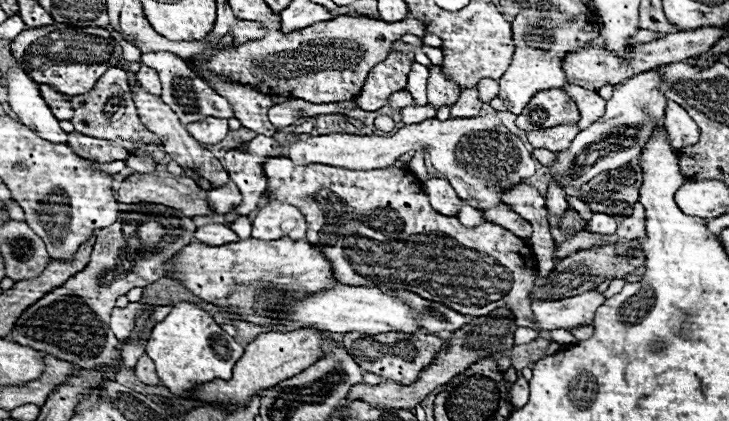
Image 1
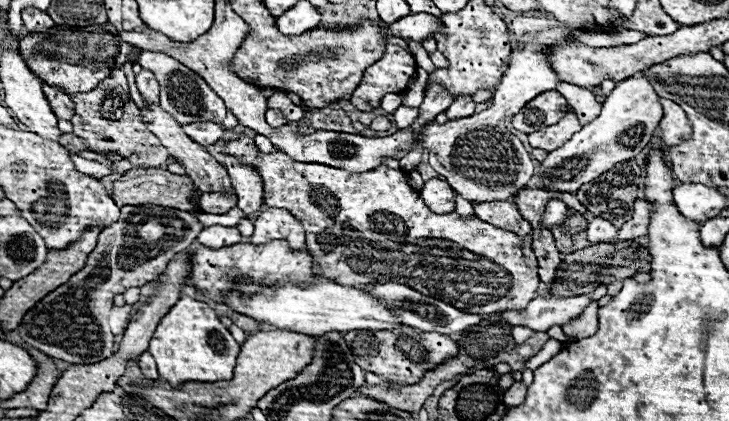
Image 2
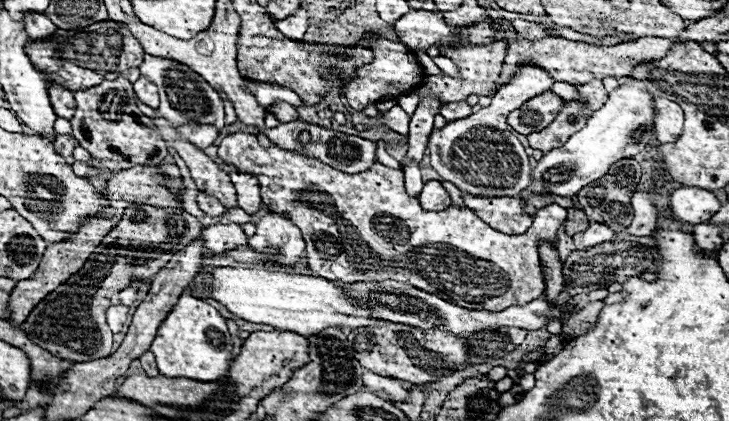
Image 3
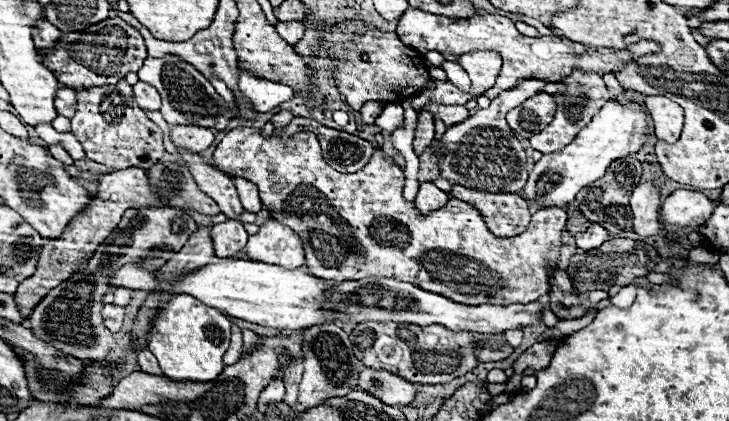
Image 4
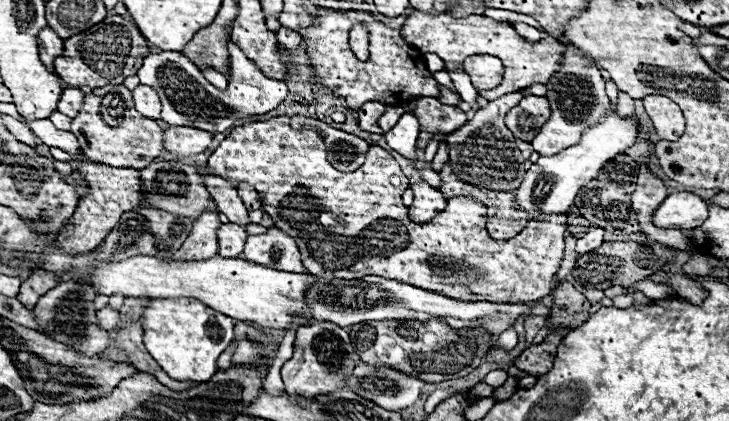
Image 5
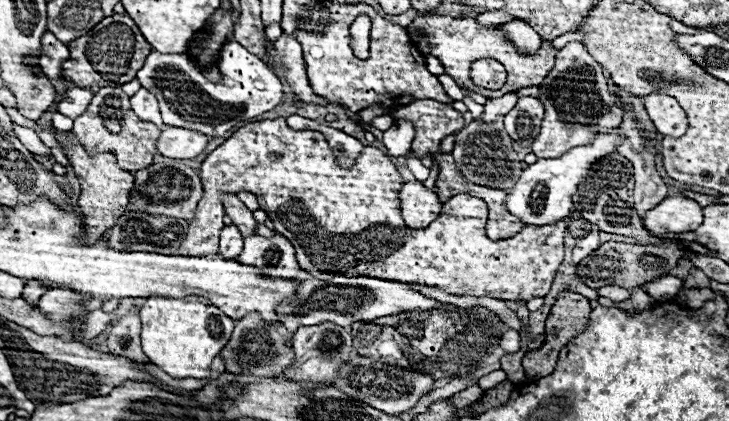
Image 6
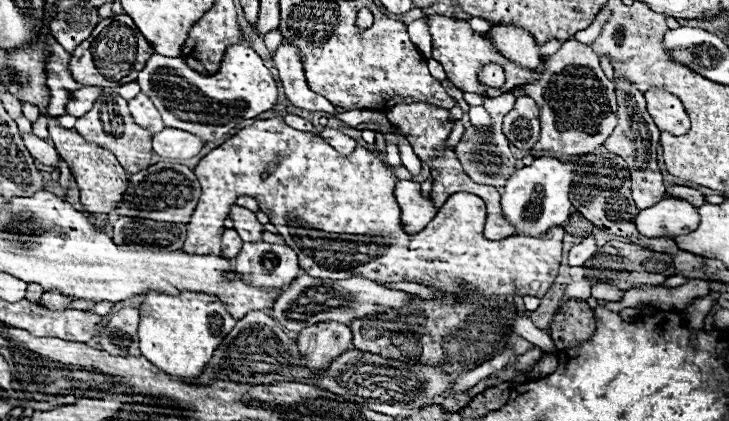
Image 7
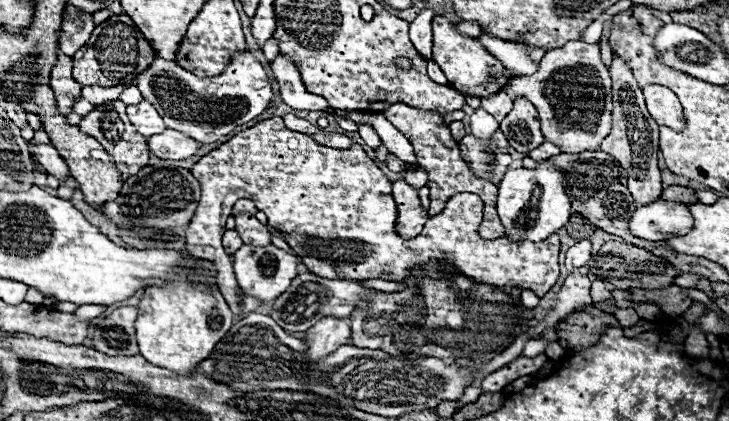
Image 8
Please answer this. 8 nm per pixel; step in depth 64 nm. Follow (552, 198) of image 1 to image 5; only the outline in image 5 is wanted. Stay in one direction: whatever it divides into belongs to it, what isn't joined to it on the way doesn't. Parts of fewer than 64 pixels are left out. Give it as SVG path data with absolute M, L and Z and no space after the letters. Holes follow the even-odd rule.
M276 116L268 122L234 128L214 150L206 168L212 174L230 180L234 186L238 186L238 182L254 186L264 204L262 210L268 212L274 224L280 230L286 230L300 246L304 268L326 282L380 276L412 282L412 286L436 290L448 298L464 302L536 302L552 292L554 276L564 256L562 236L568 226L566 214L534 218L512 240L494 240L486 232L484 204L458 196L450 198L446 208L430 222L412 222L408 218L408 208L402 202L408 178L402 176L398 162L386 150L372 146L366 154L366 162L358 170L338 172L326 158L322 138L312 130L292 130L290 116Z

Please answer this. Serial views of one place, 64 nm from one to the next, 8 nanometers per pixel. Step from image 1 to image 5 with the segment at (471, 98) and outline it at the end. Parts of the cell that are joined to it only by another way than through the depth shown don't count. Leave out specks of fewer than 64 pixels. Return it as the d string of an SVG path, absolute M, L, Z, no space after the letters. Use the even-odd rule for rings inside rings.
M420 98L418 106L412 110L414 116L420 120L420 138L416 148L424 150L436 132L450 134L468 122L466 112L458 106L440 104L436 98Z

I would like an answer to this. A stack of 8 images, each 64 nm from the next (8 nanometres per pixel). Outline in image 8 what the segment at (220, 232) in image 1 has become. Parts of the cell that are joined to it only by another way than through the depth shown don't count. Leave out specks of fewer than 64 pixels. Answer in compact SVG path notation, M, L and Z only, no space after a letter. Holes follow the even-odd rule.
M226 230L224 236L222 236L222 244L224 244L224 250L226 250L228 254L234 254L244 242L240 240L240 236L238 236L236 230Z

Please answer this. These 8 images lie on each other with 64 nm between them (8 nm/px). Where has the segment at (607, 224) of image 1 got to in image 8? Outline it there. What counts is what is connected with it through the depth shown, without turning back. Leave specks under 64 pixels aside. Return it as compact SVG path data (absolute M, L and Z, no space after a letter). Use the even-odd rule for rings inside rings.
M580 240L566 252L566 268L580 268L592 258L592 242L590 240Z

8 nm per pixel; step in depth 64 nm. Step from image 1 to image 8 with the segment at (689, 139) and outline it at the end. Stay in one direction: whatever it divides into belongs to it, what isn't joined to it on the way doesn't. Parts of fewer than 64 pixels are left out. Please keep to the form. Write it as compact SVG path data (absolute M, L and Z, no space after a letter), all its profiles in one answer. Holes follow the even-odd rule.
M650 84L644 88L644 98L648 112L660 126L668 126L672 130L684 130L686 122L684 122L682 106L672 90L668 90L666 86Z

